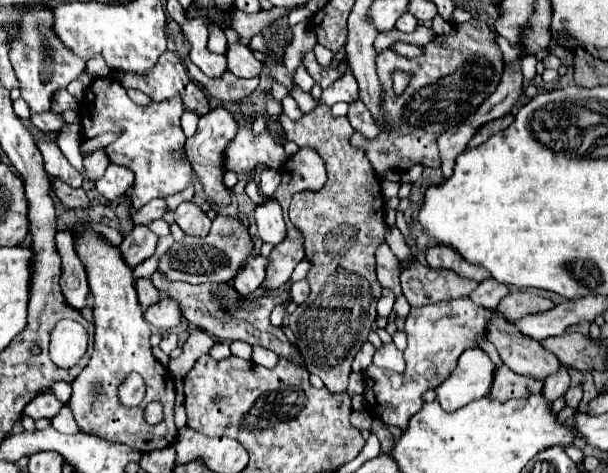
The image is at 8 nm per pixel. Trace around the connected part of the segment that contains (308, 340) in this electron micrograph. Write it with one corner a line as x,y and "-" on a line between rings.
320,104
300,122
290,122
288,116
280,116
280,122
286,132
286,140
296,142
300,148
316,150
328,170
328,180
322,190
300,192
292,198
292,204
290,204
290,220
304,236
306,258
310,260
310,270
306,278
312,290
308,300
300,304
294,314
290,314
290,330
296,336
296,346
306,362
308,372
320,376
324,386
330,392
346,392
348,376
352,372
350,364
356,352
360,350
360,346
368,340
372,322
376,320
376,304
382,296
382,286
376,278
374,254
376,254
376,248
386,242
384,240
384,234
388,230
384,220
386,200
380,188
380,178
376,176
364,150
354,148
348,140
354,134
348,118
334,118
330,114
330,108

